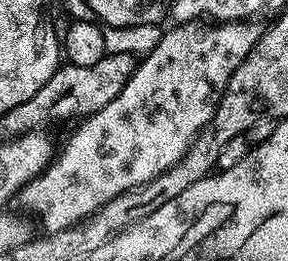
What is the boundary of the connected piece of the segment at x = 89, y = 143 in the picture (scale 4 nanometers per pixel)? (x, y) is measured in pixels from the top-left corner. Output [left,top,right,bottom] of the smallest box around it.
[16,20,260,233]

